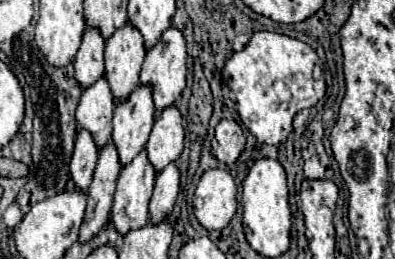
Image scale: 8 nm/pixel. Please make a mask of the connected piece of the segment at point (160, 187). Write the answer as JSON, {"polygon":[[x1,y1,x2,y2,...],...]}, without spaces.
{"polygon":[[173,163,173,165,167,165,155,179,153,197,149,203,151,225,161,223,173,211,177,193,179,193,179,169,177,169,177,163]]}

